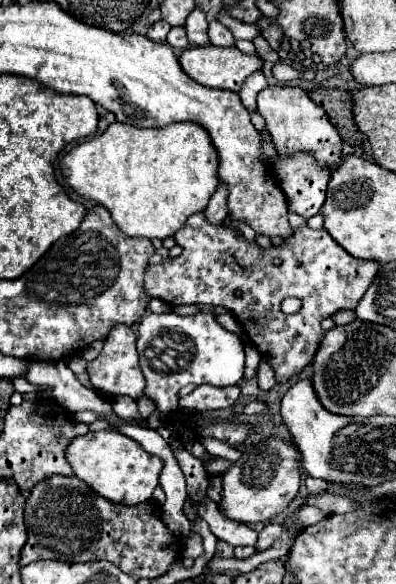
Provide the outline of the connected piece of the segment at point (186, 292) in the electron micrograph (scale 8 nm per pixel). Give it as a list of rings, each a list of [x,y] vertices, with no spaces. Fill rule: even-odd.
[[[199,212],[191,220],[187,220],[185,226],[175,232],[173,238],[183,248],[183,252],[173,260],[165,258],[159,264],[149,266],[145,270],[145,294],[149,298],[163,300],[169,306],[203,302],[231,310],[233,316],[241,324],[245,324],[251,342],[257,346],[257,352],[265,356],[265,360],[271,364],[277,384],[285,384],[313,360],[323,338],[321,320],[341,310],[355,310],[379,270],[379,264],[373,260],[359,260],[355,256],[349,256],[329,236],[325,228],[313,230],[309,226],[301,226],[293,230],[293,234],[285,238],[281,246],[269,246],[263,250],[257,242],[247,242],[243,236],[237,236],[235,230],[229,226],[213,226],[211,222],[207,222],[205,212]],[[273,258],[281,258],[281,266],[275,266]],[[235,290],[239,290],[241,296],[233,296]],[[287,296],[297,296],[303,300],[301,312],[291,316],[281,312],[279,304]]]

